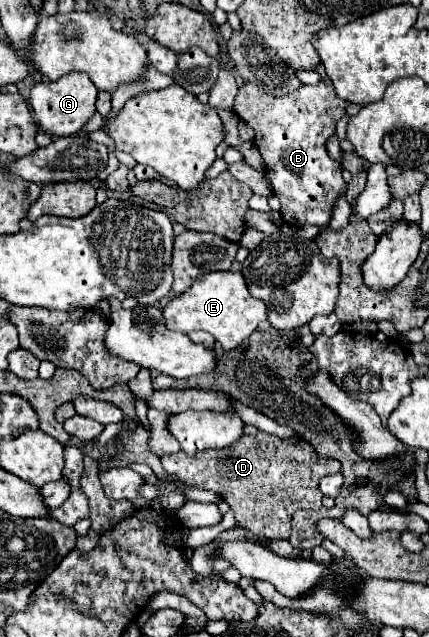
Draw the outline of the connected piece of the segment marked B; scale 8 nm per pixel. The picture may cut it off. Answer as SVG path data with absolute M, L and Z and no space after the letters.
M327 76L317 86L301 86L301 90L285 96L265 94L253 84L239 88L233 110L255 130L253 142L265 160L271 188L281 200L281 218L289 226L327 226L333 204L347 190L341 164L325 150L325 142L335 132L337 120L345 116L347 106L349 102L337 98Z

